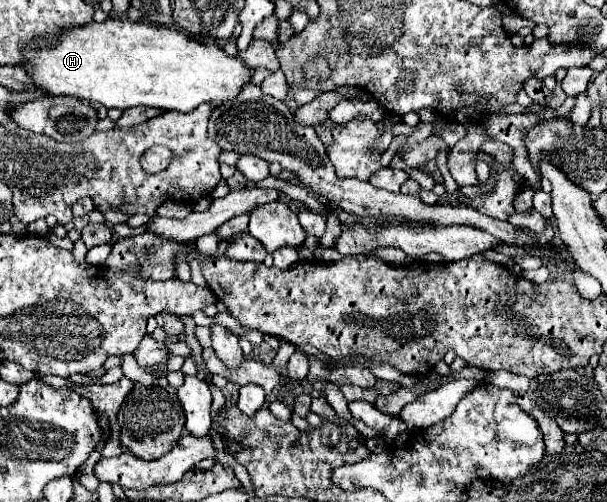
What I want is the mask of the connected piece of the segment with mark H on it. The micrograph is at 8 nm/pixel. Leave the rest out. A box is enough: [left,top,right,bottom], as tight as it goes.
[26,18,252,112]

